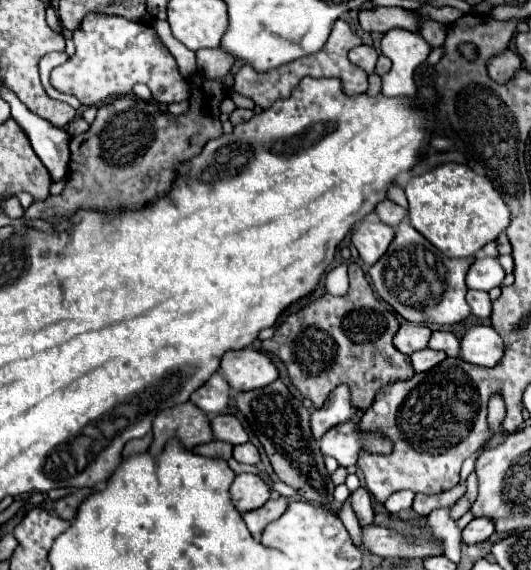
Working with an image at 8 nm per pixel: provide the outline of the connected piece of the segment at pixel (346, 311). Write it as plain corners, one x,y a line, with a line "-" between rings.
349,264
349,292
345,296
323,294
309,302
301,312
291,314
271,340
263,340
261,348
281,358
291,378
291,384
313,402
319,410
329,392
339,384
349,384
353,404
367,410
377,392
397,380
409,380
413,366
409,356
393,346
393,336
399,330
397,316
373,294
365,272
359,264

